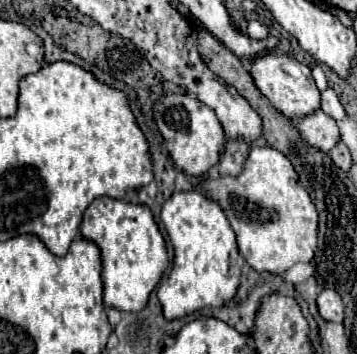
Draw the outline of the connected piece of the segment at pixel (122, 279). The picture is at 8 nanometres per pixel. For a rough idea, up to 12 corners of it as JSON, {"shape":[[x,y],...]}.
{"shape":[[95,198],[103,300],[139,312],[169,258],[145,204]]}

